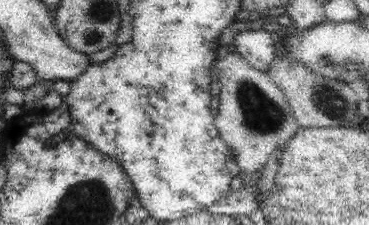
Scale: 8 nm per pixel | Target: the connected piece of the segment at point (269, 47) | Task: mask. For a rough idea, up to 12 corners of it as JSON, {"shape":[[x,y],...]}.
{"shape":[[264,29],[235,33],[239,55],[266,72],[275,61],[276,45]]}

